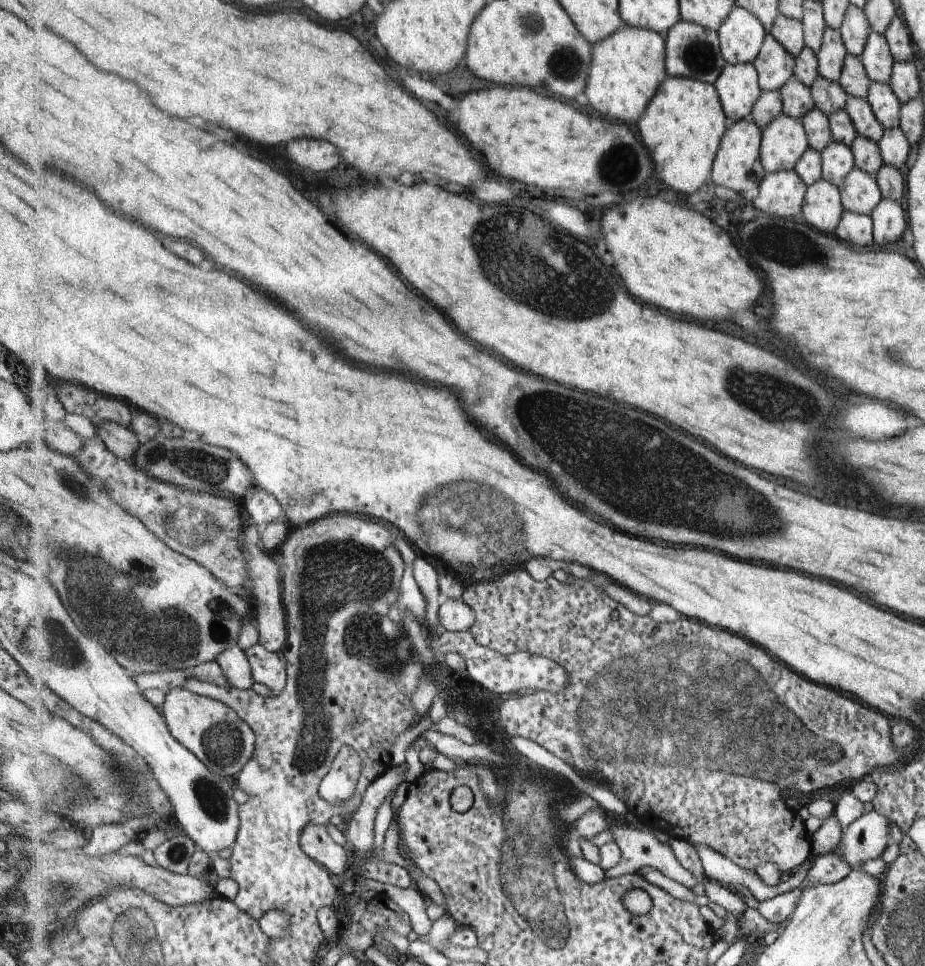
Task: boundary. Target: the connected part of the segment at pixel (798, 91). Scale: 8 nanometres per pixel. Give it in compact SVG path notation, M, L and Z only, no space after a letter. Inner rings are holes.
M796 76L789 80L781 92L784 100L785 115L802 120L816 106L812 88L804 85Z

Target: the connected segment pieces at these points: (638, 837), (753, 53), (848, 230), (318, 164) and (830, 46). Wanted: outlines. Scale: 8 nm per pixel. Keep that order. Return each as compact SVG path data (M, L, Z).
M608 811L606 814L610 817L610 826L607 829L610 830L613 838L615 838L615 842L621 847L623 853L622 861L614 869L606 871L607 877L615 878L626 874L637 873L640 872L643 866L650 866L687 888L693 888L695 885L699 884L697 880L695 880L695 876L693 876L687 868L681 866L681 862L675 858L671 847L663 846L663 844L655 838L650 827L645 826L641 821L640 826L634 823L628 824L624 819L626 814L617 815Z
M736 5L718 33L727 64L745 64L755 62L769 31L756 13Z
M853 211L844 212L836 234L841 240L855 246L869 246L874 240L874 220L872 215L865 215Z
M295 140L286 144L285 152L293 162L315 172L327 172L341 164L339 148L327 140Z
M827 26L823 47L818 52L821 76L827 80L839 83L847 54L848 50L842 37L842 31Z

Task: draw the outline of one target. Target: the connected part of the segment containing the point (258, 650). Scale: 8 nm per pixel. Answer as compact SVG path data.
M259 643L245 652L255 682L267 685L271 692L280 695L286 689L288 683L287 664L280 654L270 651Z

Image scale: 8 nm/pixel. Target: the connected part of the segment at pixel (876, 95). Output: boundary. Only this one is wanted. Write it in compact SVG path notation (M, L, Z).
M872 82L867 99L876 112L877 120L885 129L899 126L901 104L888 84Z

